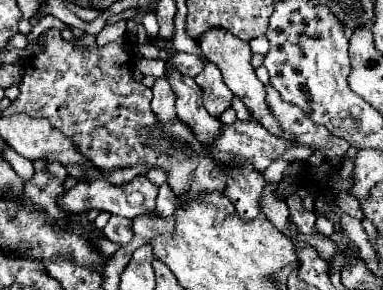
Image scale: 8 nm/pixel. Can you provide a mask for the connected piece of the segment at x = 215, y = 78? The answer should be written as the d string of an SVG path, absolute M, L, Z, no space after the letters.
M207 62L203 72L199 72L193 80L203 90L203 106L213 118L219 118L227 108L231 108L233 92L225 86L223 76L215 64Z

